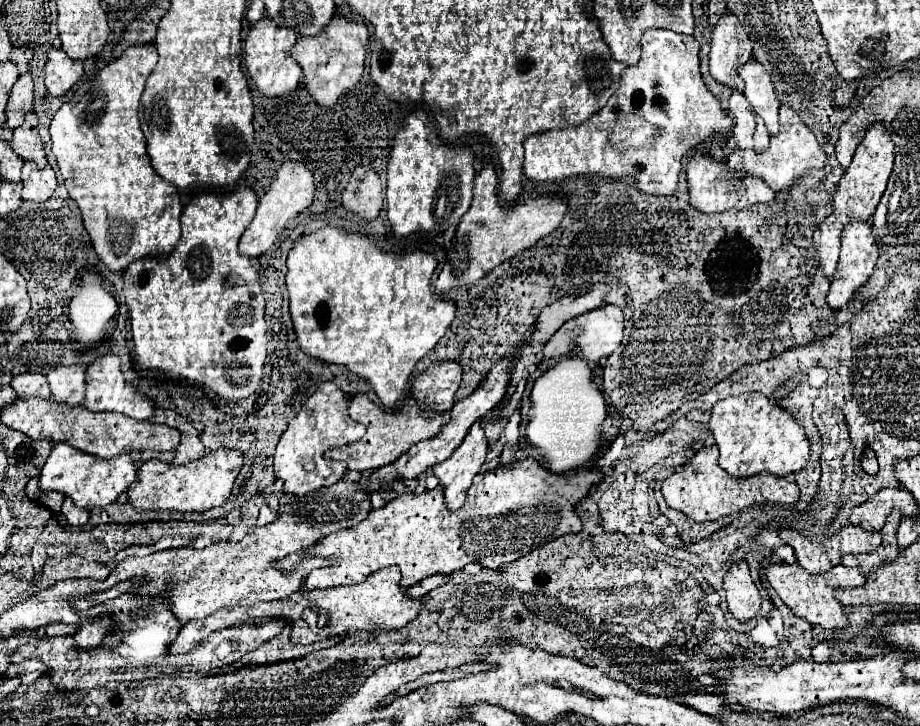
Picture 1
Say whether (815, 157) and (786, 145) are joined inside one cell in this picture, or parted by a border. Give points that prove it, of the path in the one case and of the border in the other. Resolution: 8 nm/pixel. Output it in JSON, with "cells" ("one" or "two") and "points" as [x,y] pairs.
{"cells":"one","points":[[801,148]]}

